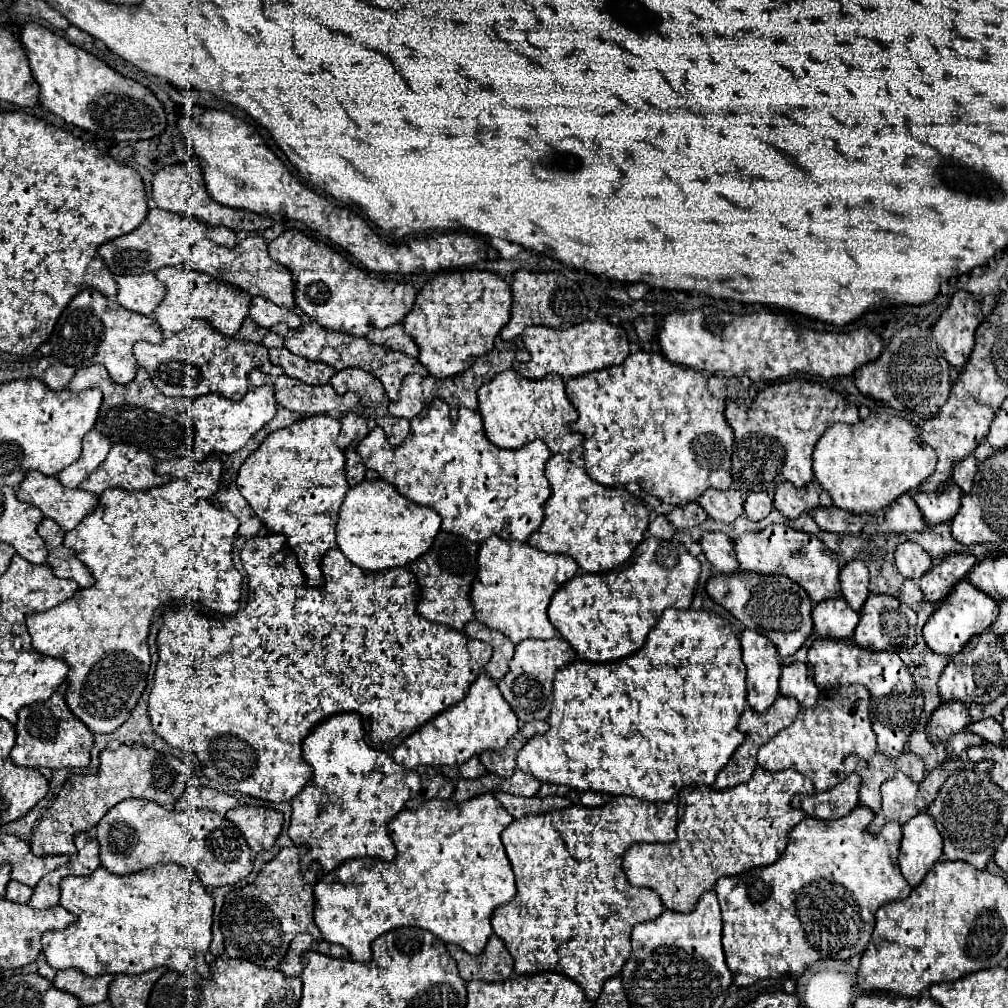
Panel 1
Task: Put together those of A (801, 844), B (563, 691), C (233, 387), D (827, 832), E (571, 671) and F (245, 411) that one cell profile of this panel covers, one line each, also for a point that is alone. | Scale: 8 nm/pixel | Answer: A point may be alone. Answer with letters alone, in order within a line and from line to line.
A D
B E
C
F

